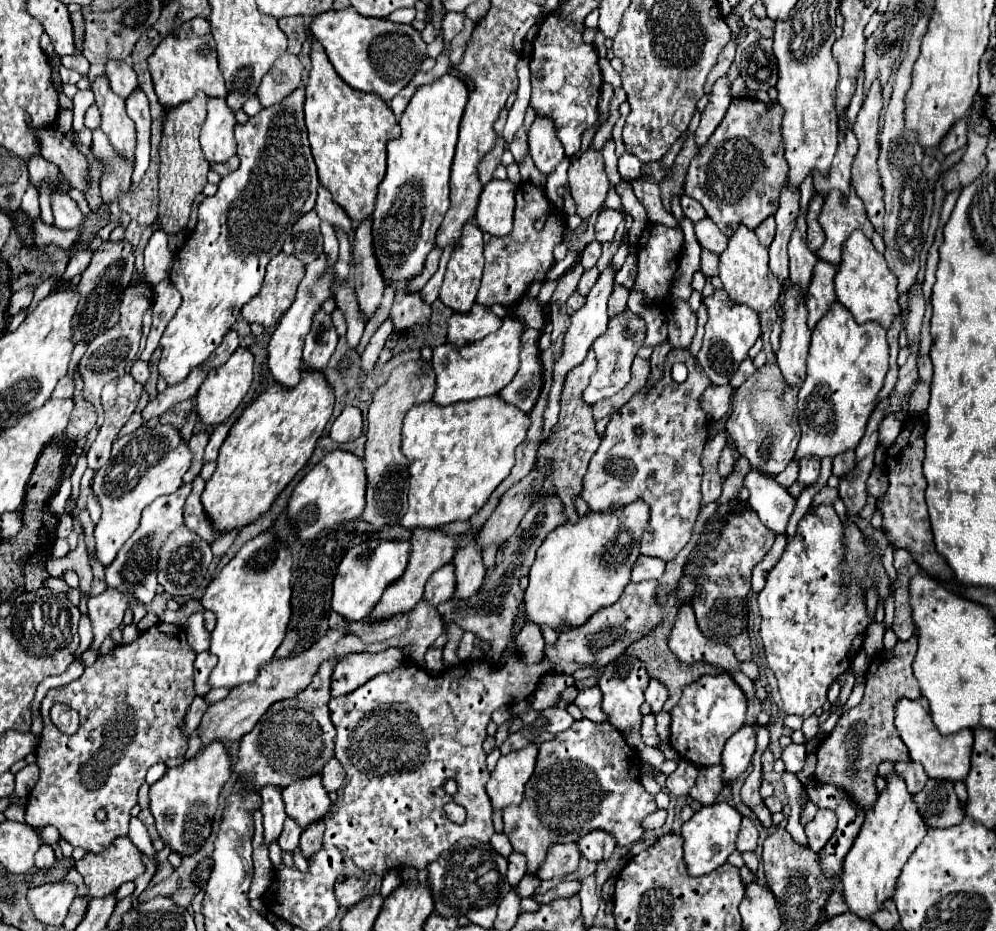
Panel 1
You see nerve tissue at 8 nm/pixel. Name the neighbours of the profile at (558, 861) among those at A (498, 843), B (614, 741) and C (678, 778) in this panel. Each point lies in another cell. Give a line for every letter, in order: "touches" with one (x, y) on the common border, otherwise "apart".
A: apart
B: touches (548, 849)
C: apart

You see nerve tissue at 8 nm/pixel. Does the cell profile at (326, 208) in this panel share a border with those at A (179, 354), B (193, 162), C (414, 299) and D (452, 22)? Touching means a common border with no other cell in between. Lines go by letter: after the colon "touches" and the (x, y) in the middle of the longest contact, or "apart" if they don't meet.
A: touches (316, 196)
B: apart
C: apart
D: apart

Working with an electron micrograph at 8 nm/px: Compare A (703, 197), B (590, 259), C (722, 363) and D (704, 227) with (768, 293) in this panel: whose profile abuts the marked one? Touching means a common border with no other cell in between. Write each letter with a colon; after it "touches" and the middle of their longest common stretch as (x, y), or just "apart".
A: touches (738, 227)
B: apart
C: touches (739, 302)
D: touches (725, 246)

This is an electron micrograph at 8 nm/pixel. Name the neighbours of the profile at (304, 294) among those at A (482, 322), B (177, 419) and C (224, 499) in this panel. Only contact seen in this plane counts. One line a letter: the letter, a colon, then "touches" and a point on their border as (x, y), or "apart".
A: apart
B: apart
C: touches (293, 386)

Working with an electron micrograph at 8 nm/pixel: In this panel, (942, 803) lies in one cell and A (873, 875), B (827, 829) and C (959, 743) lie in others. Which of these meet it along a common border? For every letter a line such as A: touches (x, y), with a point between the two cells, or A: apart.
A: touches (919, 812)
B: apart
C: touches (942, 778)

